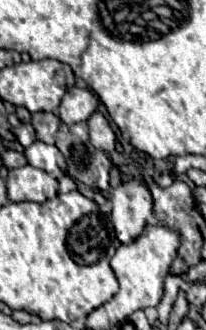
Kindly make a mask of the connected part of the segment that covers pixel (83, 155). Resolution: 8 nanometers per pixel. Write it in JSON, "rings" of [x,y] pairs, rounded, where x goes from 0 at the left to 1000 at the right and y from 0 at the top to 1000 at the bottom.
{"rings":[[[160,342],[160,379],[180,397],[180,415],[218,433],[267,433],[277,452],[306,464],[316,488],[325,488],[325,530],[345,530],[354,548],[374,555],[413,555],[432,567],[481,567],[481,573],[519,573],[529,567],[529,512],[539,512],[539,488],[519,476],[510,458],[471,458],[442,433],[432,433],[432,409],[422,409],[422,373],[374,373],[374,379],[316,379],[277,348],[218,348],[209,385],[189,391],[189,342]]]}

